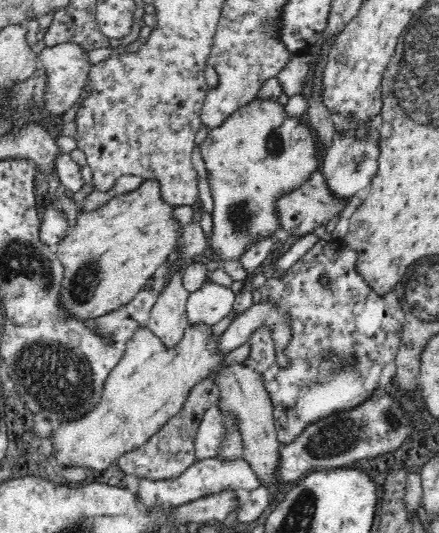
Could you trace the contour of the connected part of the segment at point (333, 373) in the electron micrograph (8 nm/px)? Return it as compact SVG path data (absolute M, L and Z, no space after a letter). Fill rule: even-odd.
M321 239L288 269L282 270L280 276L266 278L259 292L260 302L272 303L290 327L290 340L282 350L288 364L281 367L276 362L272 329L262 324L254 328L254 332L248 336L248 356L240 365L246 365L260 373L264 389L274 405L273 415L278 440L282 445L289 445L308 425L327 419L334 413L352 410L372 397L372 392L380 386L382 368L397 358L402 346L400 334L405 313L396 297L395 288L386 296L378 296L368 287L368 283L360 278L360 273L356 271L356 251L344 244L338 246L334 254L328 257L328 242ZM322 274L329 276L329 287L320 285L318 278Z

